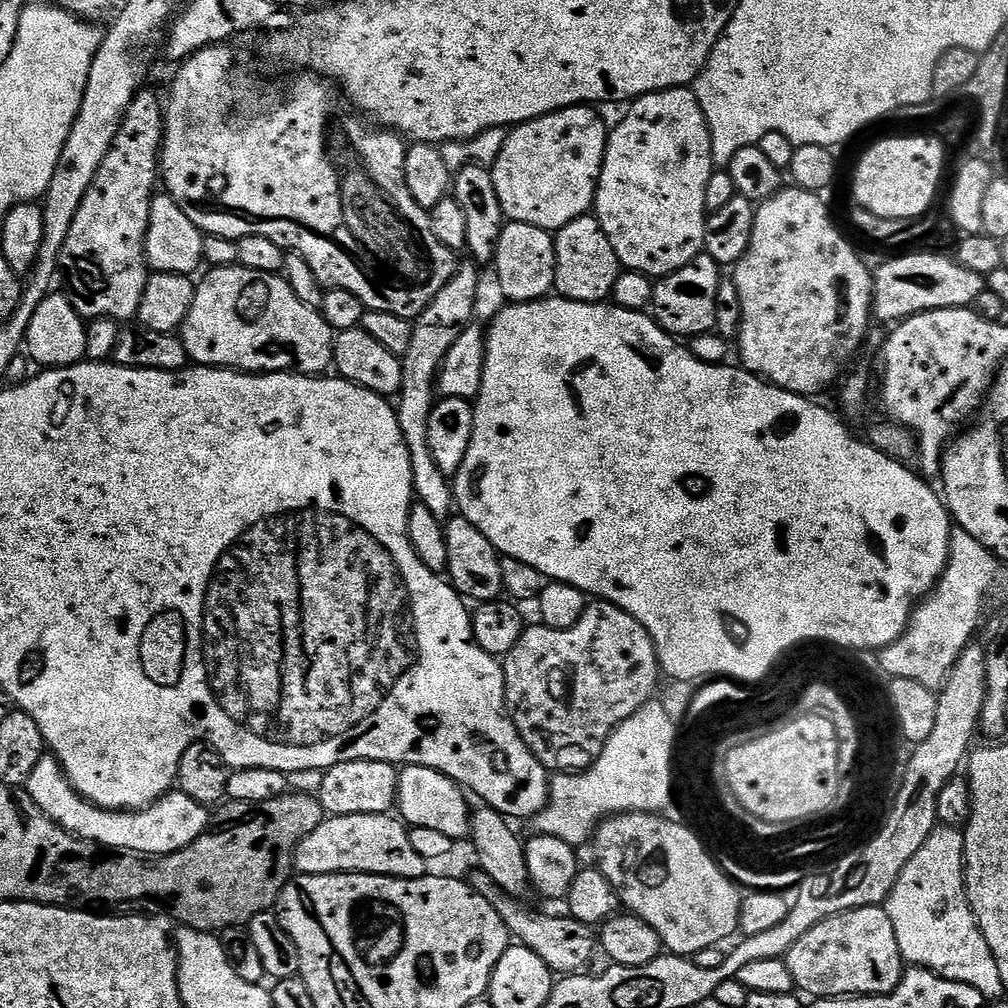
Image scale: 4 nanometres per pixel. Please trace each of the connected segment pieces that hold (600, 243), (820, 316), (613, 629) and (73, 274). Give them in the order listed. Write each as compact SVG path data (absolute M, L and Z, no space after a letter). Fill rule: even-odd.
M595 215L579 216L574 222L559 229L554 239L556 241L555 291L565 300L577 300L587 304L607 301L622 269L620 260L614 254L614 246L610 246L610 238L606 238Z
M784 186L781 187L779 192L774 193L769 200L759 201L756 217L754 218L754 234L750 238L750 246L746 250L744 257L735 264L733 272L736 273L731 273L730 276L732 281L738 286L738 302L742 310L738 337L738 345L740 344L739 363L747 368L749 372L767 380L769 384L775 384L776 387L784 388L787 392L793 392L799 396L809 398L815 397L817 395L815 392L820 392L823 388L830 387L832 383L835 385L845 375L846 369L853 363L852 355L859 350L860 344L862 348L870 331L868 319L871 321L874 316L872 311L873 273L870 268L868 272L867 266L860 261L859 254L848 245L847 238L832 225L832 220L828 217L828 208L820 200L823 199L815 192L807 192L795 186Z
M607 602L589 603L582 618L566 630L525 627L514 650L503 657L502 667L508 715L526 746L552 774L583 772L589 768L598 754L602 754L612 731L655 697L652 695L656 692L656 683L662 680L654 642L646 626L626 614L626 610Z
M148 86L141 87L126 110L122 126L114 138L114 142L110 146L106 158L102 158L102 166L98 166L98 174L94 174L94 182L90 186L90 190L86 190L86 198L82 198L82 206L78 206L78 214L74 214L74 226L70 226L70 234L66 234L66 246L62 246L59 266L59 271L62 273L62 280L64 276L64 288L62 288L62 292L63 295L68 297L70 306L74 306L76 313L79 316L87 318L89 321L97 320L105 316L117 322L132 322L139 317L142 294L146 290L146 282L150 275L150 269L144 254L144 243L146 242L146 234L150 226L150 210L152 209L152 197L154 195L154 189L152 187L155 184L157 187L158 184L158 157L164 143L165 111L166 108L162 103L162 96L159 96L156 92L151 92Z

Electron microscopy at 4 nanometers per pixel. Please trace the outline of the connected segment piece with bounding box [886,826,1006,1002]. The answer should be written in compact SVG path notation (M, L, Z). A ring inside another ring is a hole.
M938 826L932 831L918 854L914 854L914 858L906 862L898 882L888 895L886 907L905 965L929 968L934 974L947 980L974 986L974 990L981 992L989 1002L1005 999L1006 989L1002 986L1002 974L998 974L998 962L994 962L990 946L986 946L986 938L968 901L968 891L964 885L964 833L959 827Z

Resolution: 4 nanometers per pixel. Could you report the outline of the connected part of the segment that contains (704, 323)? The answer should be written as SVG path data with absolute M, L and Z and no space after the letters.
M701 254L696 257L692 261L689 262L686 266L682 266L678 271L672 272L669 276L663 277L653 287L652 289L652 303L650 305L651 311L654 313L654 319L657 324L660 325L661 328L666 332L672 333L673 336L677 338L691 338L697 336L698 334L702 334L703 332L713 331L716 327L716 302L718 300L718 282L722 279L722 268L721 265L716 264L714 262L714 258L710 258L707 254Z

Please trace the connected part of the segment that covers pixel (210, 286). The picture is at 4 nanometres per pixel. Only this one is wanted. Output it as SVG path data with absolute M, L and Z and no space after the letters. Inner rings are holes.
M212 268L204 281L196 284L190 314L184 319L182 339L189 361L210 368L231 368L238 372L291 372L324 374L333 363L334 330L317 309L306 306L290 290L283 275L255 272L249 268Z

